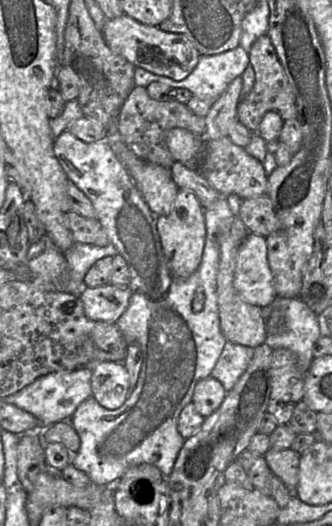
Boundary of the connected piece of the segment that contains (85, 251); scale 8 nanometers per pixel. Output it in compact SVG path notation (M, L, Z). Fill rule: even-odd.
M74 243L65 253L67 263L67 281L64 291L80 296L86 289L84 278L91 266L106 256L115 256L117 250L110 243L100 247L85 243Z

